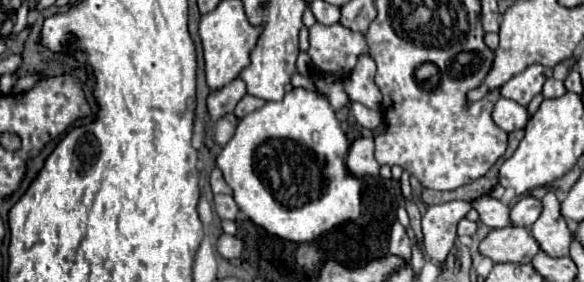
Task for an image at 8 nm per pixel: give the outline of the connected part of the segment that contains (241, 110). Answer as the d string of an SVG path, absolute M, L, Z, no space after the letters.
M245 95L245 97L239 101L239 105L237 105L237 109L235 109L235 115L237 115L237 119L241 119L241 117L245 117L245 115L257 111L257 109L261 109L263 105L265 105L263 99L253 99L253 95Z

